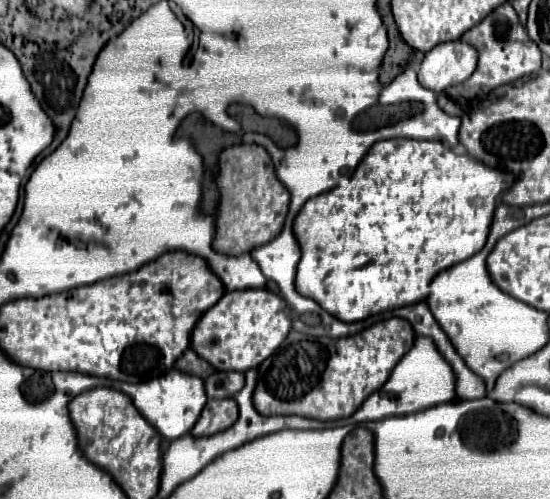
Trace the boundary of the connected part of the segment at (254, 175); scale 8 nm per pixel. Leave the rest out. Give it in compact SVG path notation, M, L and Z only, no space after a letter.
M238 144L230 146L220 154L220 174L218 174L218 188L220 188L220 208L216 214L216 238L214 238L214 248L222 254L238 256L252 252L254 248L274 240L282 232L282 224L288 214L288 204L290 204L290 192L286 186L278 180L274 172L274 164L270 154L258 146L258 144Z

